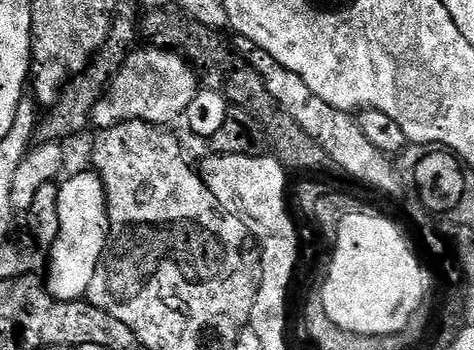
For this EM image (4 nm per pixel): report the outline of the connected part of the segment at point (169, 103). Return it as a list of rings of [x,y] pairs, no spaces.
[[[153,47],[145,48],[137,48],[129,53],[128,58],[124,60],[124,66],[116,73],[116,78],[112,80],[104,96],[92,108],[90,121],[93,126],[96,125],[97,130],[109,129],[123,121],[145,121],[148,125],[168,127],[171,126],[171,121],[179,122],[183,118],[186,107],[190,107],[190,99],[194,99],[194,95],[198,92],[197,70],[179,52]]]

